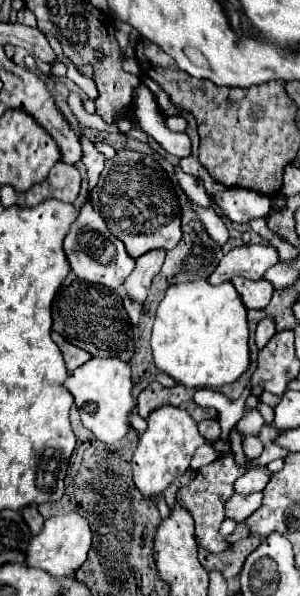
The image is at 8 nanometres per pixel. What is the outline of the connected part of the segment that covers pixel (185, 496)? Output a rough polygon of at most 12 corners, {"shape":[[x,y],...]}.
{"shape":[[233,455],[201,467],[177,499],[195,519],[197,545],[229,551],[219,535],[233,483],[245,475]]}

